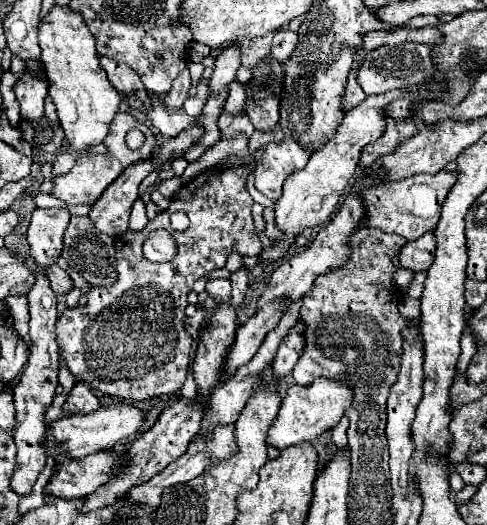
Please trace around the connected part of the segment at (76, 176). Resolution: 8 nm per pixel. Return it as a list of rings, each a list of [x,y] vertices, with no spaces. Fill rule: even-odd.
[[[118,112],[116,118],[112,120],[112,132],[108,134],[108,138],[106,138],[104,144],[106,144],[108,150],[110,150],[106,156],[92,154],[92,152],[78,154],[74,168],[72,168],[68,174],[56,176],[56,178],[52,180],[52,182],[54,182],[54,186],[52,186],[52,196],[64,200],[66,204],[94,204],[94,202],[98,200],[98,196],[122,174],[122,170],[124,170],[126,166],[130,166],[132,162],[136,162],[136,160],[140,160],[140,158],[148,158],[148,156],[154,152],[154,148],[156,148],[156,136],[152,134],[152,130],[150,130],[148,126],[140,124],[132,114]],[[132,128],[142,130],[144,136],[146,136],[144,146],[138,148],[138,150],[134,150],[134,152],[132,152],[132,150],[126,146],[126,142],[124,142],[126,132],[132,130]]]

